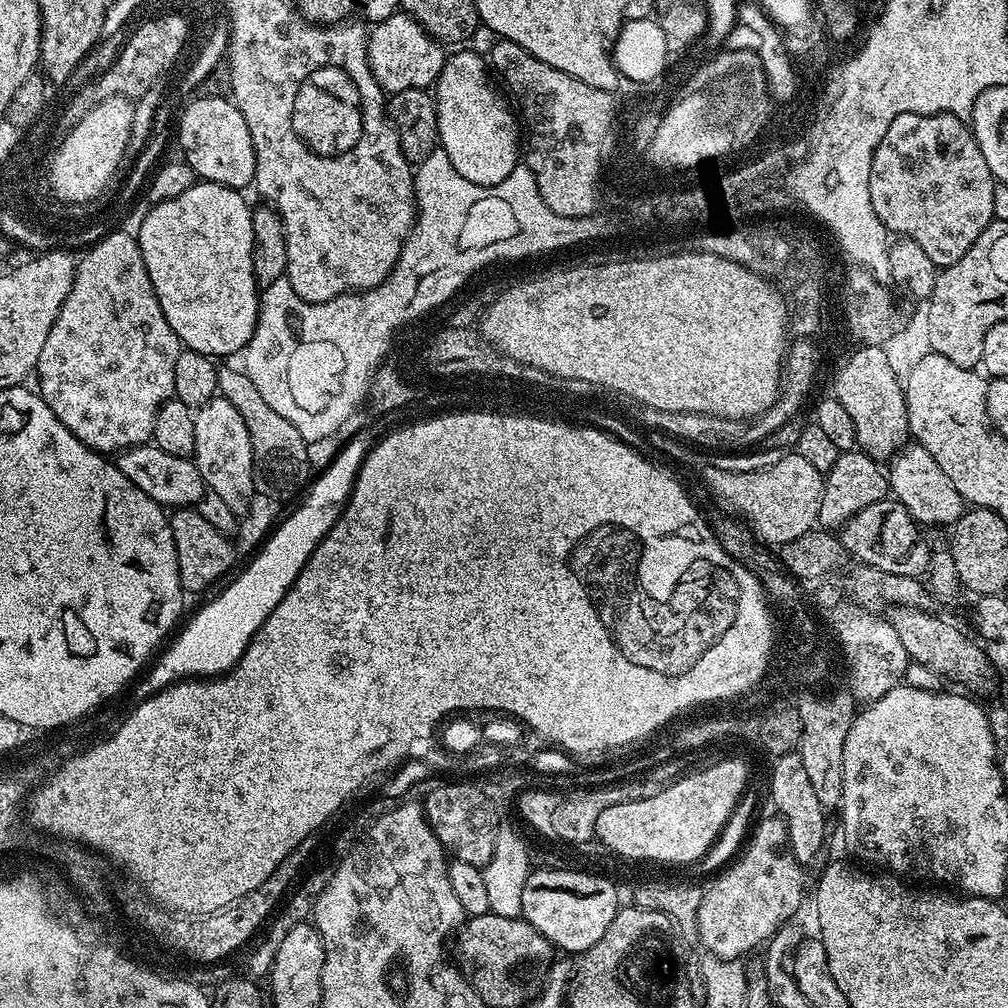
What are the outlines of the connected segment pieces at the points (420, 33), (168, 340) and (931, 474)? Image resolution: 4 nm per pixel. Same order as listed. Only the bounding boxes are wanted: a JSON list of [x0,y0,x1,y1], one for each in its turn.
[[368,10,446,93],[35,230,182,454],[886,442,966,526]]

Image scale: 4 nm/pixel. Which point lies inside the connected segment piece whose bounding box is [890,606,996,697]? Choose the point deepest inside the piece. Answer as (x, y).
(929, 640)

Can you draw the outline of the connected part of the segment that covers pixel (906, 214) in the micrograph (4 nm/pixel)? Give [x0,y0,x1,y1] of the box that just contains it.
[870,112,997,270]

